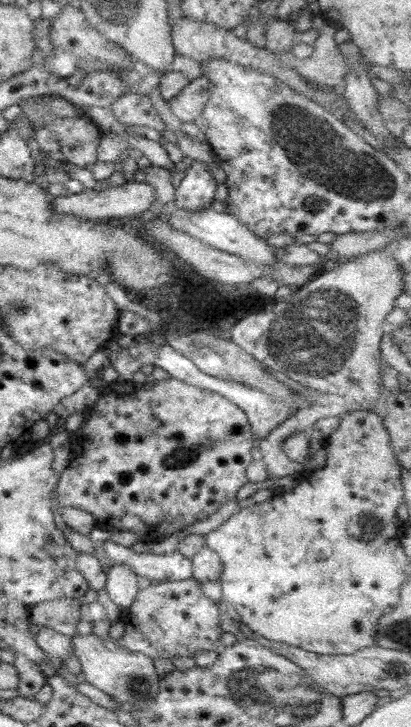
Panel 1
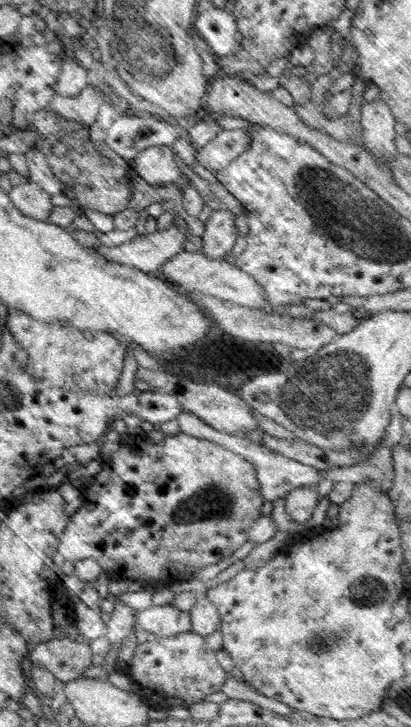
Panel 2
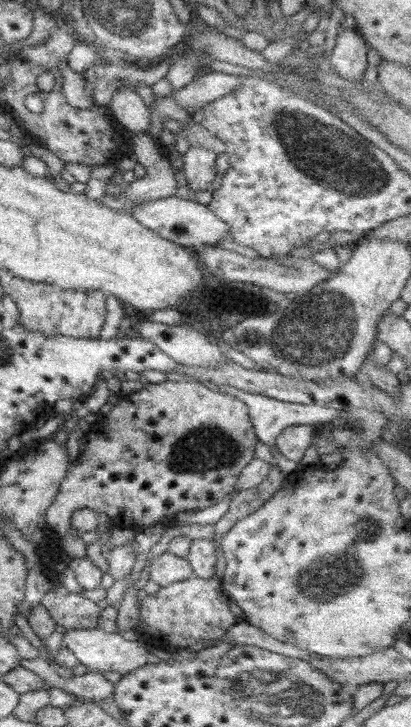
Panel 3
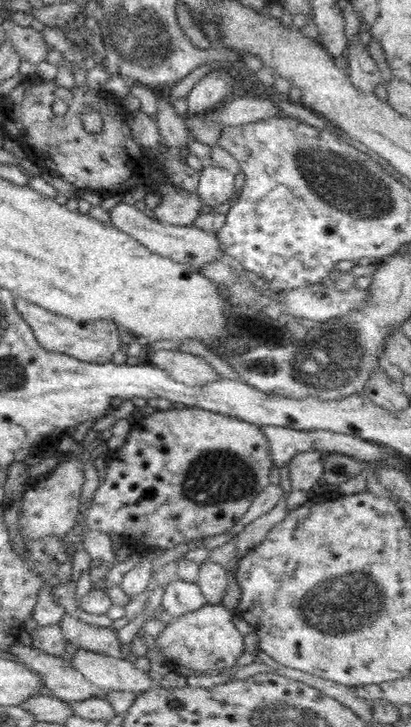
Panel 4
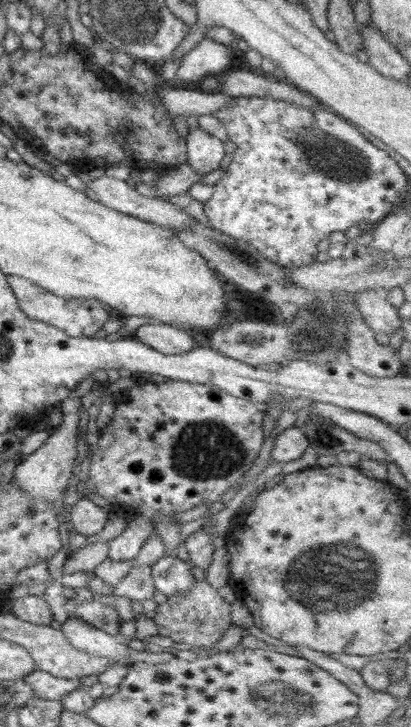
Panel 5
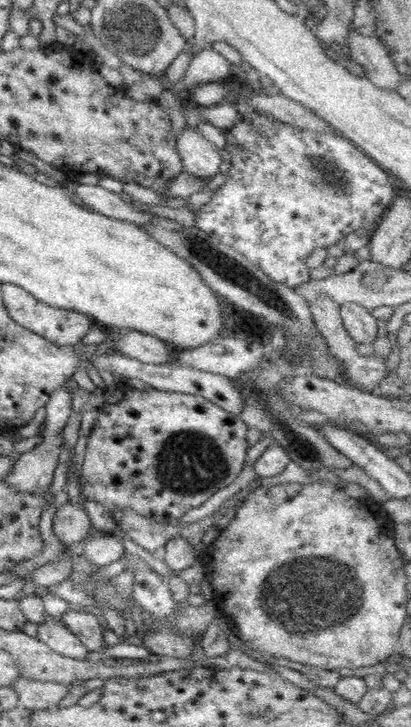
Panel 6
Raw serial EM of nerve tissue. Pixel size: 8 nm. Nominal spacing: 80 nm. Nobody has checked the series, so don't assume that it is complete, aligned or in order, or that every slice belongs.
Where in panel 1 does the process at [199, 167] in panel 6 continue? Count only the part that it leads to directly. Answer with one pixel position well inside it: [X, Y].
[197, 191]

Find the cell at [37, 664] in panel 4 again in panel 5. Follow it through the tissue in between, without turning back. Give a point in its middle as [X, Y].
[50, 649]

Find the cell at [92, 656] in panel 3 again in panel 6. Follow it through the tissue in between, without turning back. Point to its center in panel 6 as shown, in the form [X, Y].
[53, 634]

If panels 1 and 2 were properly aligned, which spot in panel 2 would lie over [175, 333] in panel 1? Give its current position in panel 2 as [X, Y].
[188, 387]

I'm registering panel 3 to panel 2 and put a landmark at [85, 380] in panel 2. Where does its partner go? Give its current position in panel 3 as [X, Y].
[72, 332]

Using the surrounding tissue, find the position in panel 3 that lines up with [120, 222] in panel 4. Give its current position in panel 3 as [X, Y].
[106, 196]

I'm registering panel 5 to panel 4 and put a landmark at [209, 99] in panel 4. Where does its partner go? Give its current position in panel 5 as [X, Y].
[195, 72]

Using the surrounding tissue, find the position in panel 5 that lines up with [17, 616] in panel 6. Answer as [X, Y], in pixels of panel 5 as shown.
[39, 610]

